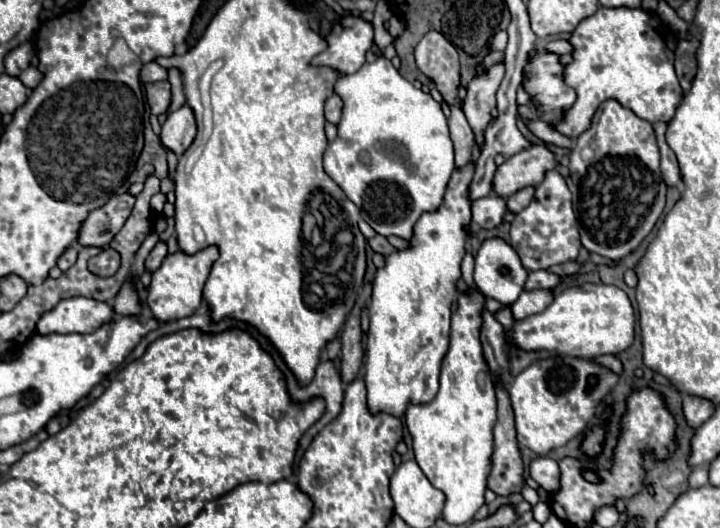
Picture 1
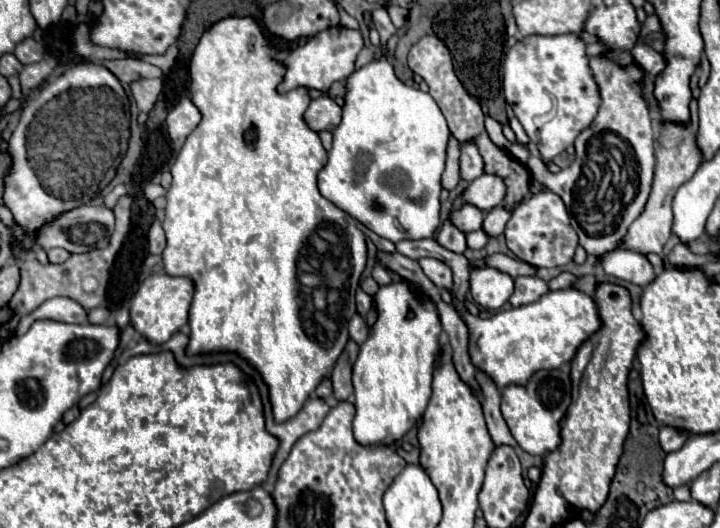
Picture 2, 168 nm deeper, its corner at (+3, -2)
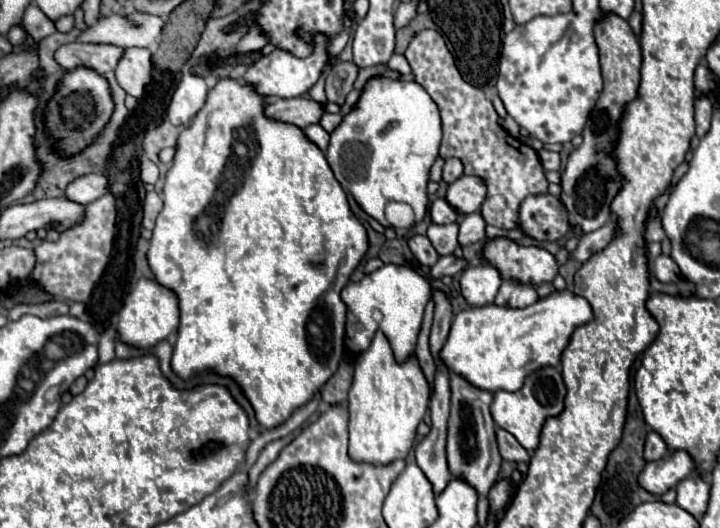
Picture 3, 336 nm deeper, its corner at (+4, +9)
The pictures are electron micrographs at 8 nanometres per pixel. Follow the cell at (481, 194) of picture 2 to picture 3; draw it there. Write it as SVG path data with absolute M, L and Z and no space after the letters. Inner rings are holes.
M463 175L447 187L445 199L463 217L463 215L479 211L485 195L487 195L487 187L479 177Z

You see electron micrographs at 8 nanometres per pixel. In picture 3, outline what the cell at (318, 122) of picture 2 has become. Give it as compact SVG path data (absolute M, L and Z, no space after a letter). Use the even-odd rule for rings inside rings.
M295 97L295 99L273 99L265 105L263 113L269 119L291 123L291 125L303 129L307 125L319 123L325 109L319 103L315 103L313 99Z

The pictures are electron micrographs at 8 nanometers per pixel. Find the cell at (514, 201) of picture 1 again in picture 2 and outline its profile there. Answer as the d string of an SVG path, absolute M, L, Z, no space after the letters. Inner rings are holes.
M504 204L492 208L492 210L486 214L486 218L484 218L484 230L486 230L490 236L502 234L504 228L506 228L506 222L508 222L510 216L512 216L512 212L514 212L514 208L506 208Z

